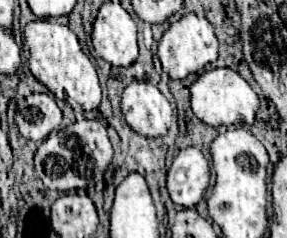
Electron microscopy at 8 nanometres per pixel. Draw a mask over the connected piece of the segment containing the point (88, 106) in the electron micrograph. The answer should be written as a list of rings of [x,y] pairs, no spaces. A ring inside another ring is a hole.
[[[36,19],[24,27],[24,39],[30,49],[28,63],[32,75],[42,85],[46,85],[56,95],[56,99],[66,101],[68,105],[72,105],[72,109],[82,109],[82,111],[98,109],[100,83],[96,69],[92,61],[86,57],[86,53],[82,51],[78,37],[68,29],[68,25],[50,19]]]

